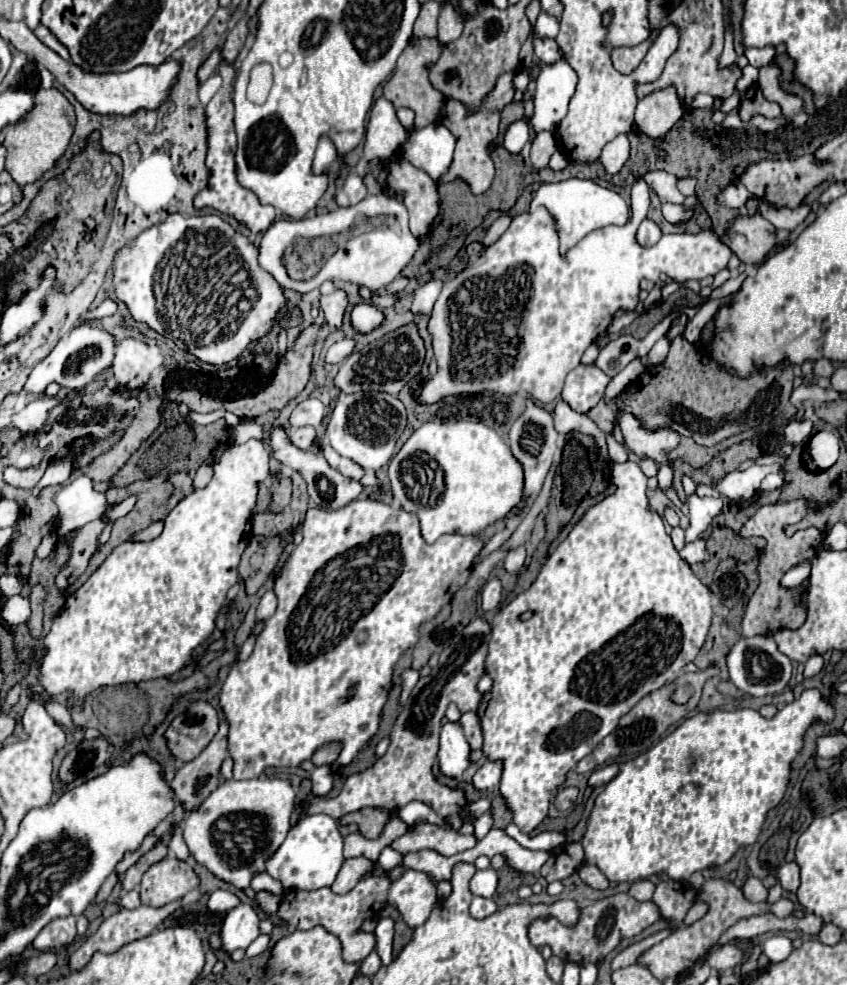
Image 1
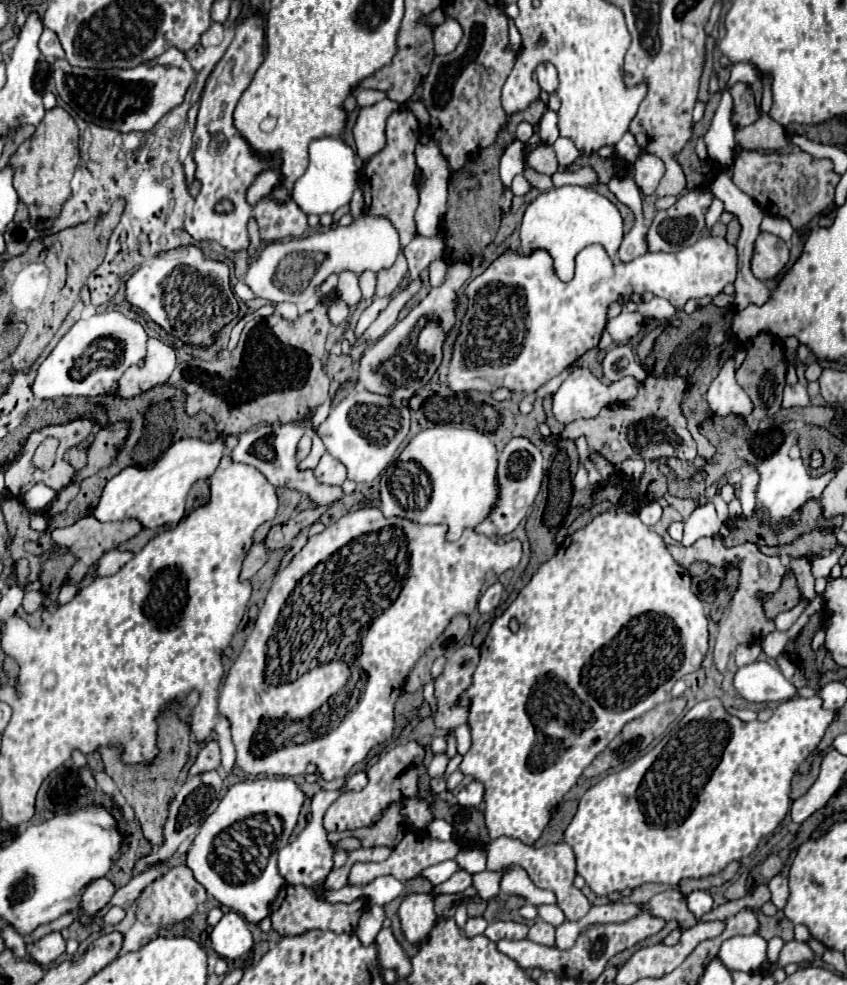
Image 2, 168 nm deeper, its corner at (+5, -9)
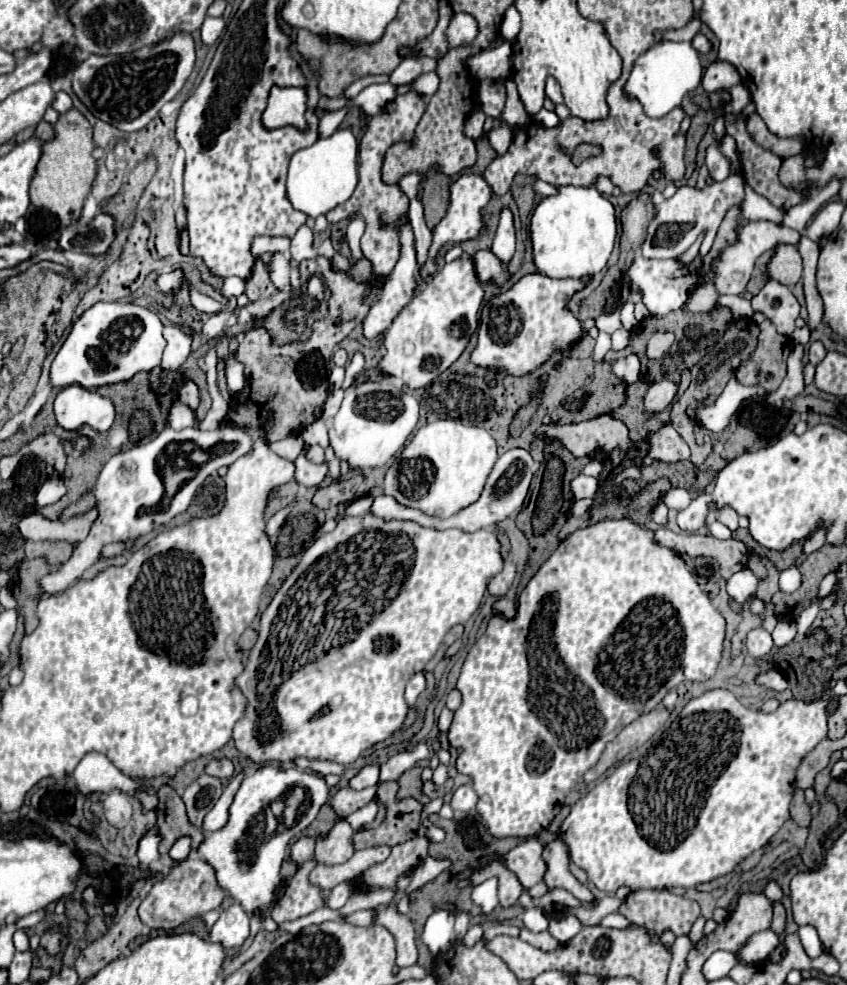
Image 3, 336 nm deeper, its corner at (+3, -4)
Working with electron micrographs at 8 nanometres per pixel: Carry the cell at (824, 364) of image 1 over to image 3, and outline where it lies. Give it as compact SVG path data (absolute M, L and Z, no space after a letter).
M814 340L810 342L810 348L808 348L808 356L810 356L810 362L816 366L824 356L826 356L826 348L820 340Z

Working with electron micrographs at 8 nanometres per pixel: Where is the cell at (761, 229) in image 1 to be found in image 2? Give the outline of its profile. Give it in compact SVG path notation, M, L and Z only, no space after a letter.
M760 233L752 253L752 263L750 263L752 273L760 281L766 281L776 277L786 263L788 263L788 245L772 233Z

